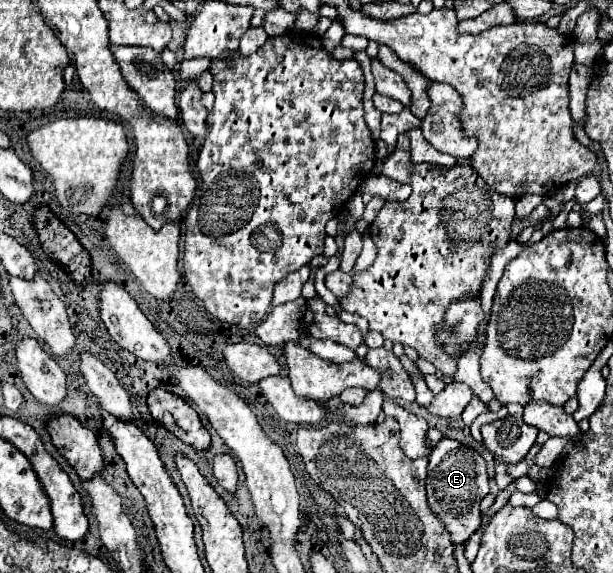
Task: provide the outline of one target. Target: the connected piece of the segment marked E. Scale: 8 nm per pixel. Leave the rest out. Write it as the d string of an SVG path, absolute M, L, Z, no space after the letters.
M441 438L429 454L427 502L431 510L443 520L447 532L451 534L453 544L465 544L465 540L473 534L473 530L481 526L479 502L487 492L489 492L489 478L483 456L477 450L453 438Z

